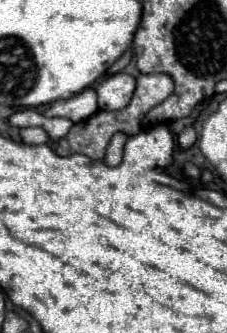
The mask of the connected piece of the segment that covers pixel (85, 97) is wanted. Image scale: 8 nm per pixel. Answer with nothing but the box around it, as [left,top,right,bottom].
[45,89,97,123]

